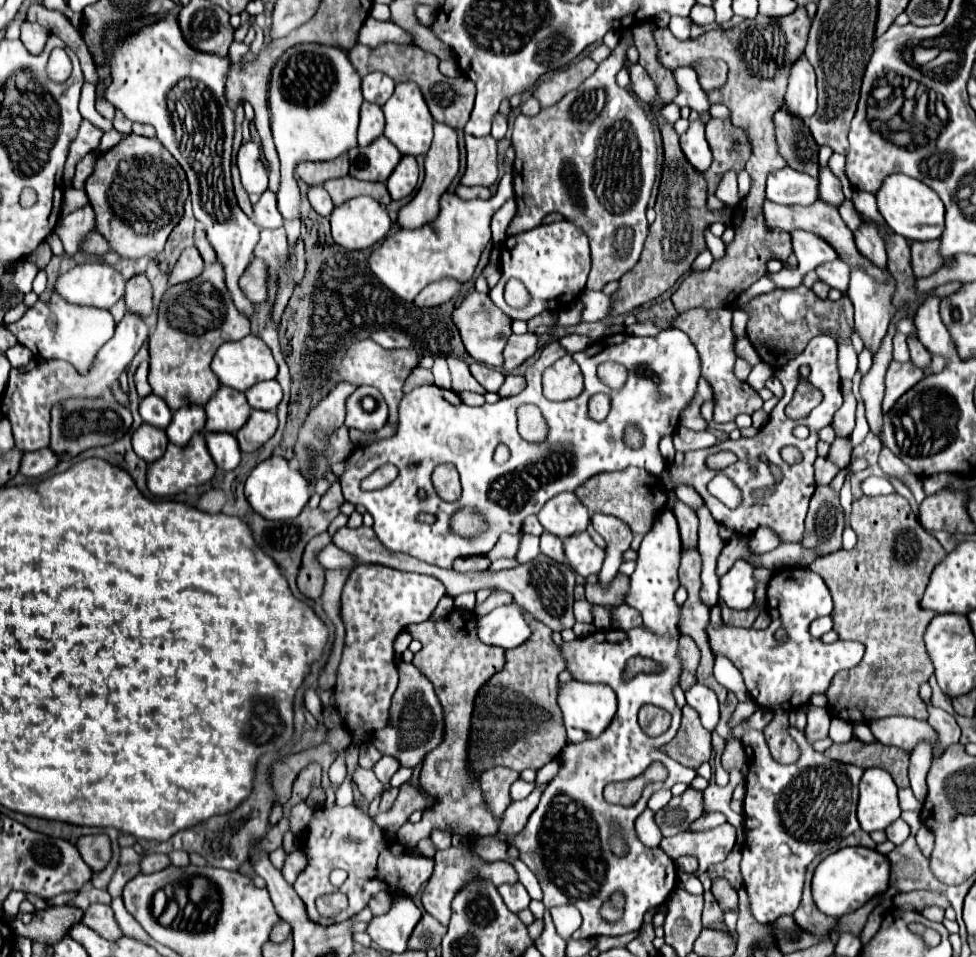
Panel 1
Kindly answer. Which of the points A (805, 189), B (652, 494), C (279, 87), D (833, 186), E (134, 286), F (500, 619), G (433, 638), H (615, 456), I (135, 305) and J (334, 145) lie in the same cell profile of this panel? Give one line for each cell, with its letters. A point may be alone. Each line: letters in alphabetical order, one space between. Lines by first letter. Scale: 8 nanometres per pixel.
A
B
C J
D
E I
F
G
H

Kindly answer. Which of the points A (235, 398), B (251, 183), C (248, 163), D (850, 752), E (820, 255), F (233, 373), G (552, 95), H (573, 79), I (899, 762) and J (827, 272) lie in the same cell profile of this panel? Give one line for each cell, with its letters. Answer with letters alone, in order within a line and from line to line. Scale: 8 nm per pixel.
A
B C
D I
E
F
G H
J

